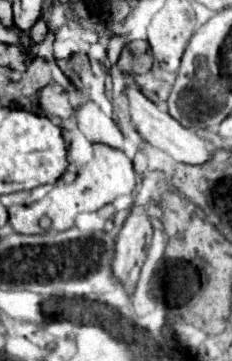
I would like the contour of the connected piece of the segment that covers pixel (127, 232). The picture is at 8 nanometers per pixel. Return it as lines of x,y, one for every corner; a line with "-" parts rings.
144,207
134,209
134,213
126,219
124,227
118,233
112,259
112,275
126,287
128,293
134,291
134,283
140,275
150,241
152,225
144,215

